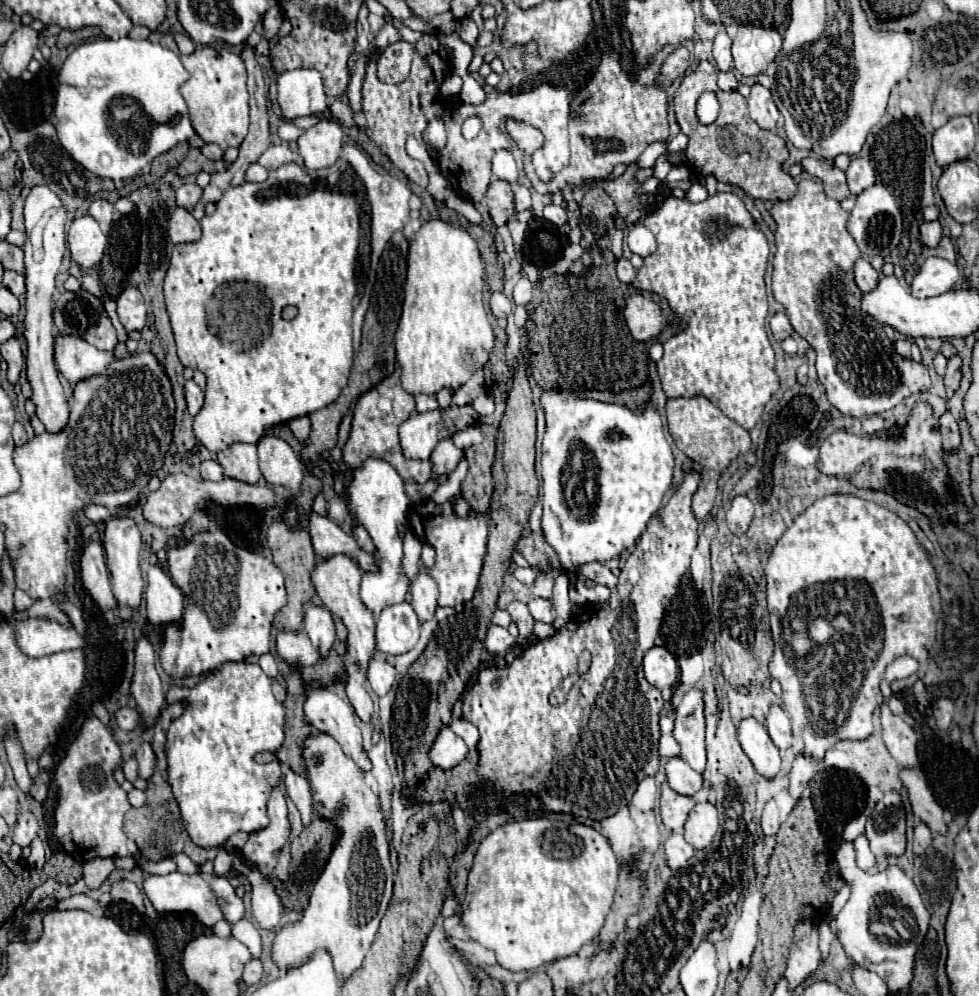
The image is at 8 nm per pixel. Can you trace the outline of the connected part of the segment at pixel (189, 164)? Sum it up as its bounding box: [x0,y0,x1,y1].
[177,148,227,176]

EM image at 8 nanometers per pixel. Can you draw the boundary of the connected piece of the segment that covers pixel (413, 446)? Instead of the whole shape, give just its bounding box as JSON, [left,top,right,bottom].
[399,412,441,460]

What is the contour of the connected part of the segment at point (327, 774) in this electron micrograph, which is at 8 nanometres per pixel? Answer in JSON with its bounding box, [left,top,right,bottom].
[273,732,391,980]

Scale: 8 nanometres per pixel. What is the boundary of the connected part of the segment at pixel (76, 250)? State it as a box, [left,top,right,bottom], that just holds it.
[67,214,107,270]

